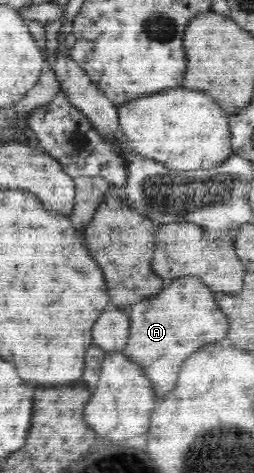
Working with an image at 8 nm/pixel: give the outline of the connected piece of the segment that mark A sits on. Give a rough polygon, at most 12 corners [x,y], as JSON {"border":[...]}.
{"border":[[198,277],[131,307],[123,353],[157,401],[181,363],[225,339],[229,318]]}

